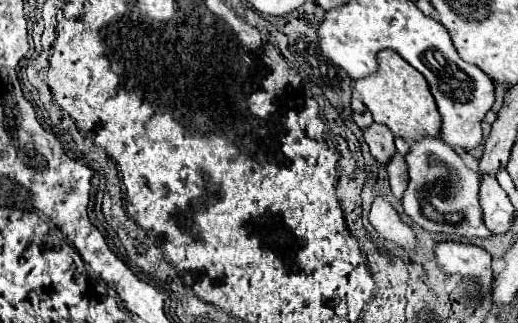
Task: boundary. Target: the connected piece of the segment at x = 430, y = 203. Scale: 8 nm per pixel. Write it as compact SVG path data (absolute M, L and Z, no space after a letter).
M426 135L410 143L410 151L406 153L404 159L410 171L410 183L402 197L402 205L404 205L404 213L416 225L420 225L430 233L444 233L452 239L492 235L482 223L482 209L478 203L480 175L470 171L450 145L446 145L438 137Z

